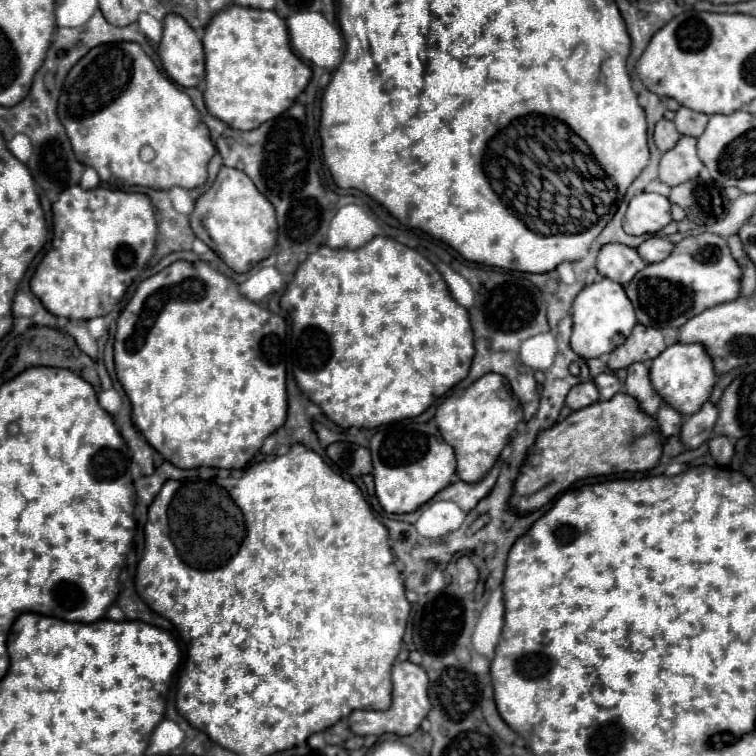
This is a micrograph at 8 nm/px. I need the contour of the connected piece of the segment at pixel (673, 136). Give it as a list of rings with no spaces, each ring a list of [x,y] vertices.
[[[660,119],[660,121],[656,123],[654,143],[656,143],[656,147],[658,147],[662,153],[668,151],[668,149],[672,149],[678,139],[680,139],[680,133],[678,133],[678,129],[674,127],[674,121]]]

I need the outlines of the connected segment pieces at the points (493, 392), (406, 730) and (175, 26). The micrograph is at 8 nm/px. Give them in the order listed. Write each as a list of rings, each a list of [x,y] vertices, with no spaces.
[[[486,373],[478,381],[474,381],[464,393],[446,397],[436,409],[436,425],[440,429],[442,439],[454,449],[458,461],[458,477],[462,481],[482,481],[486,473],[496,463],[500,451],[508,443],[510,435],[516,431],[516,425],[524,419],[522,405],[518,397],[508,387],[506,377],[496,373]]]
[[[396,661],[392,667],[392,705],[386,711],[354,711],[350,713],[350,729],[356,735],[384,735],[384,733],[396,733],[396,735],[412,735],[422,719],[430,713],[432,705],[428,699],[428,675],[420,665],[414,665],[410,661]]]
[[[168,15],[164,19],[164,35],[158,47],[158,55],[162,59],[164,71],[170,75],[172,81],[176,81],[182,87],[198,87],[204,81],[206,69],[204,69],[204,51],[202,43],[196,37],[194,29],[180,17],[180,15]]]

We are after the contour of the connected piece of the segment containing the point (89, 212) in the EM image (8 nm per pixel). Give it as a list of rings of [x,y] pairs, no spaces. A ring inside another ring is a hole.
[[[70,185],[60,193],[58,201],[52,203],[52,215],[52,247],[48,249],[48,253],[36,267],[34,277],[30,279],[32,293],[56,317],[88,321],[98,315],[108,315],[120,301],[128,285],[134,281],[134,277],[152,257],[158,225],[154,217],[154,207],[150,205],[150,197],[144,193],[128,193],[104,185],[96,189]]]

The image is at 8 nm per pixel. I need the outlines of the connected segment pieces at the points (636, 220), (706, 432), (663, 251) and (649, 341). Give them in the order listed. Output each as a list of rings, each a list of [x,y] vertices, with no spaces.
[[[640,193],[628,205],[624,229],[630,235],[656,233],[670,221],[670,201],[666,197],[658,193]]]
[[[706,401],[696,413],[688,415],[682,423],[680,437],[688,449],[700,447],[704,441],[712,437],[714,421],[718,419],[718,407],[710,401]]]
[[[650,237],[638,247],[638,253],[644,261],[658,263],[658,261],[664,261],[670,255],[670,249],[674,249],[672,241],[664,239],[664,237]]]
[[[636,325],[630,333],[630,337],[610,353],[608,367],[612,371],[628,367],[636,361],[652,361],[666,349],[666,341],[660,329],[646,327],[646,325]]]

